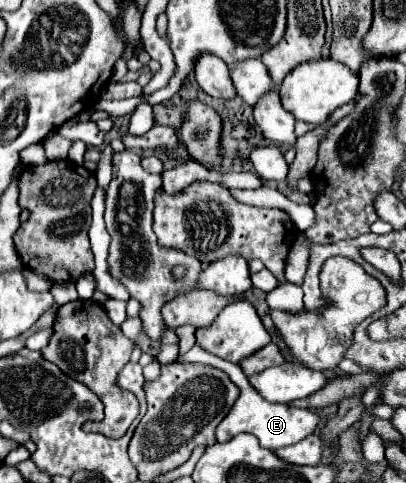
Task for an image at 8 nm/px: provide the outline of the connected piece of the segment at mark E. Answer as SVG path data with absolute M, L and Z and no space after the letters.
M193 346L185 356L177 358L177 360L185 360L185 362L201 362L201 364L211 364L211 366L217 366L217 368L223 368L231 380L241 388L241 396L237 398L237 402L233 404L233 408L229 410L229 414L221 420L221 424L217 426L217 442L225 442L225 440L231 440L235 434L239 432L249 432L253 436L257 436L259 444L267 450L275 450L275 448L281 448L281 446L291 446L299 440L303 440L305 436L309 436L317 424L319 424L319 416L307 408L295 408L295 406L289 406L289 404L271 404L267 400L263 400L255 388L249 384L247 376L243 374L243 370L233 364L233 362L227 362L227 360L221 360L209 352L205 352L203 348L199 346Z

